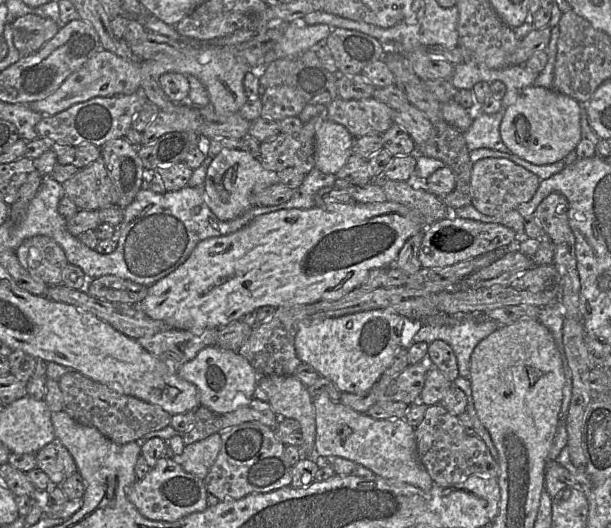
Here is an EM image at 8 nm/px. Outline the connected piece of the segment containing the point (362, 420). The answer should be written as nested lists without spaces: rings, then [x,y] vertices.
[[[327,393],[312,398],[315,408],[315,451],[324,457],[342,457],[372,470],[377,476],[407,483],[424,491],[434,482],[417,455],[415,428],[403,419],[375,419],[359,413],[341,402],[334,402]]]

